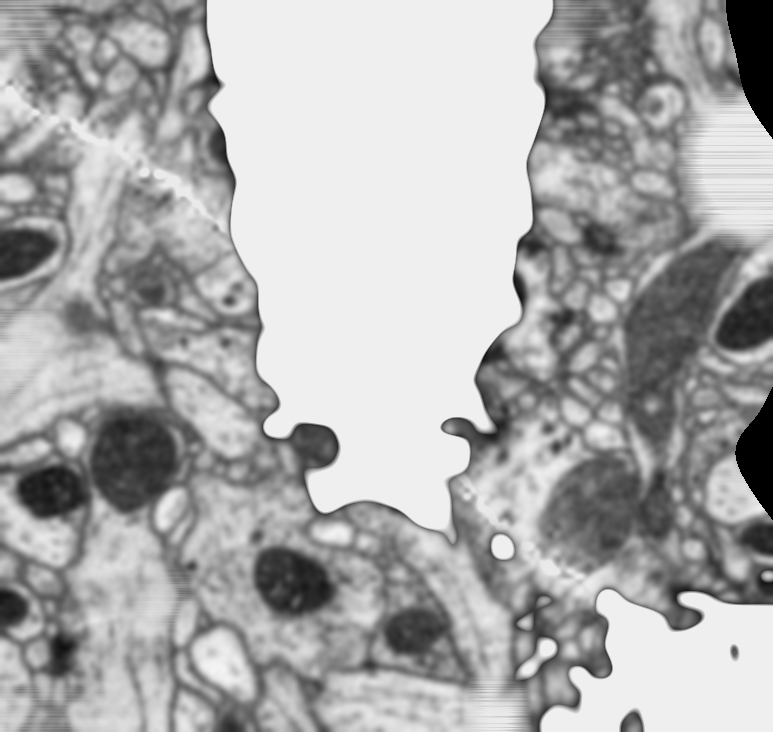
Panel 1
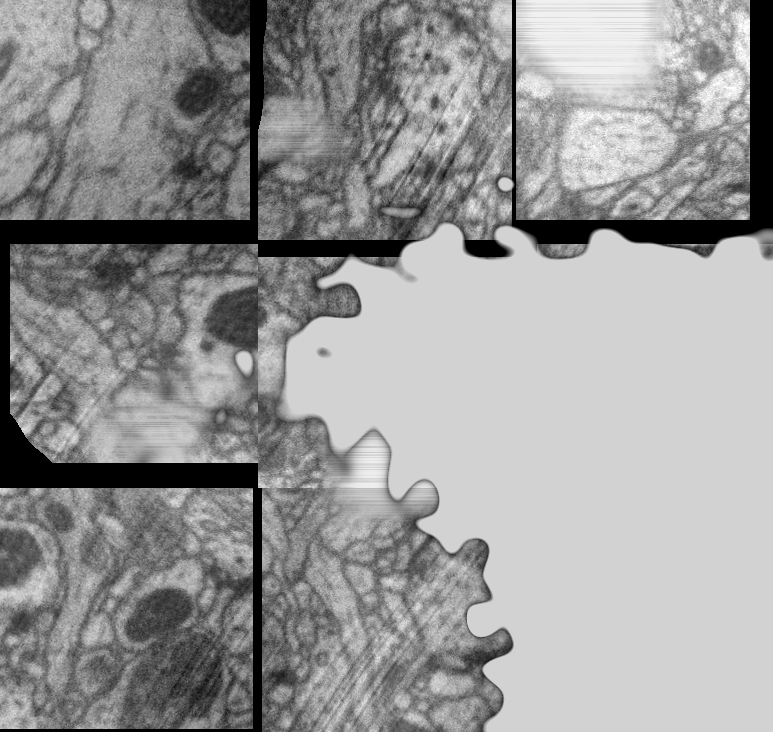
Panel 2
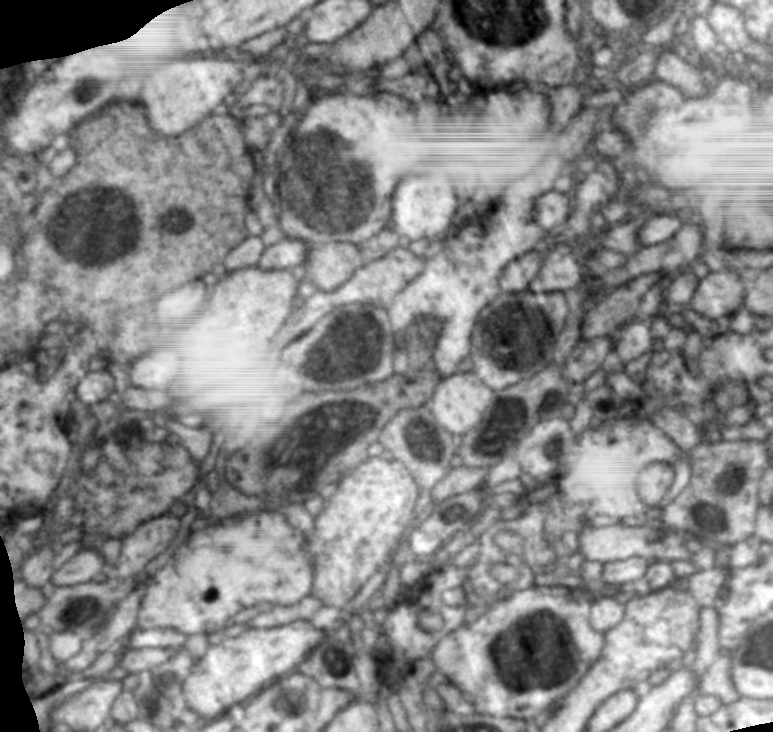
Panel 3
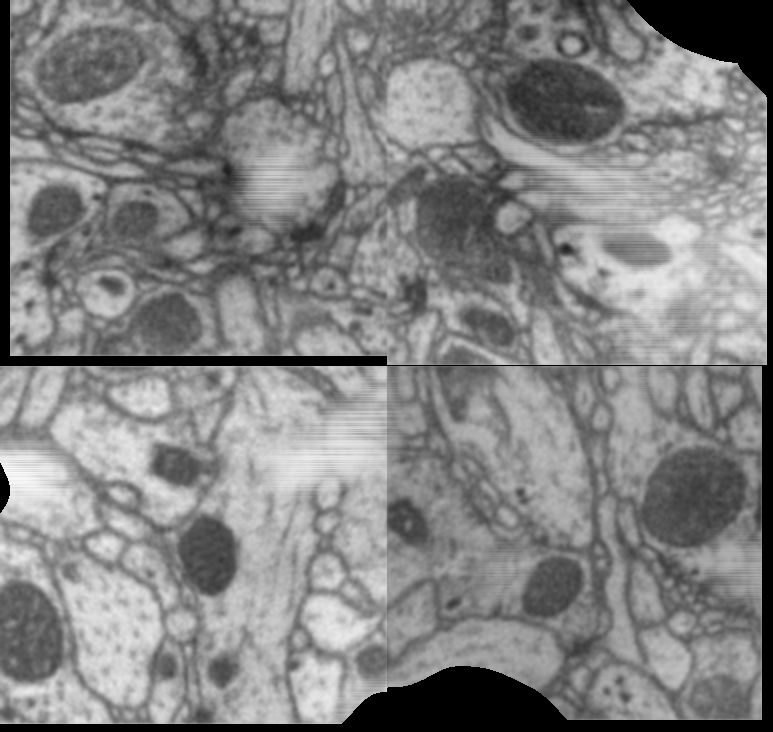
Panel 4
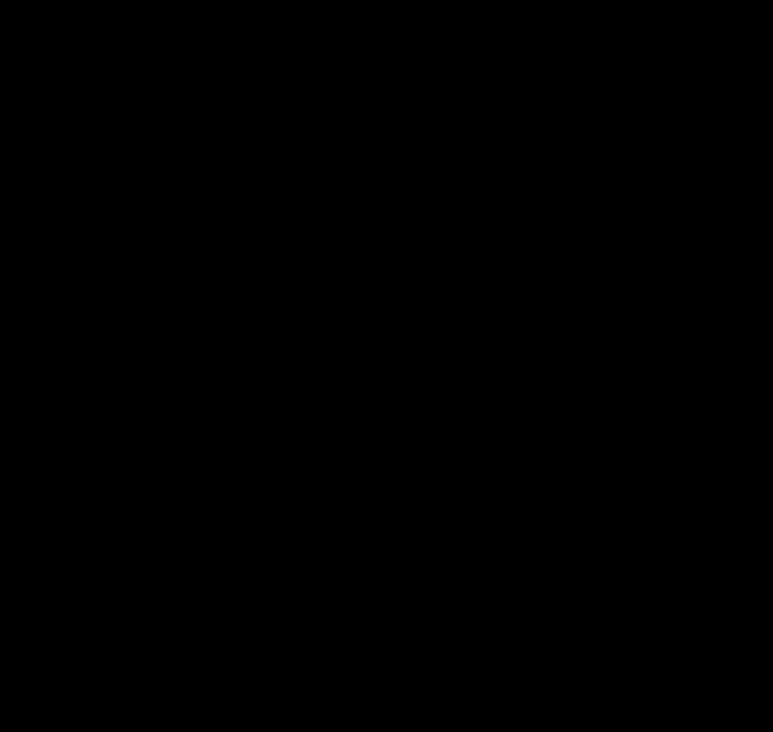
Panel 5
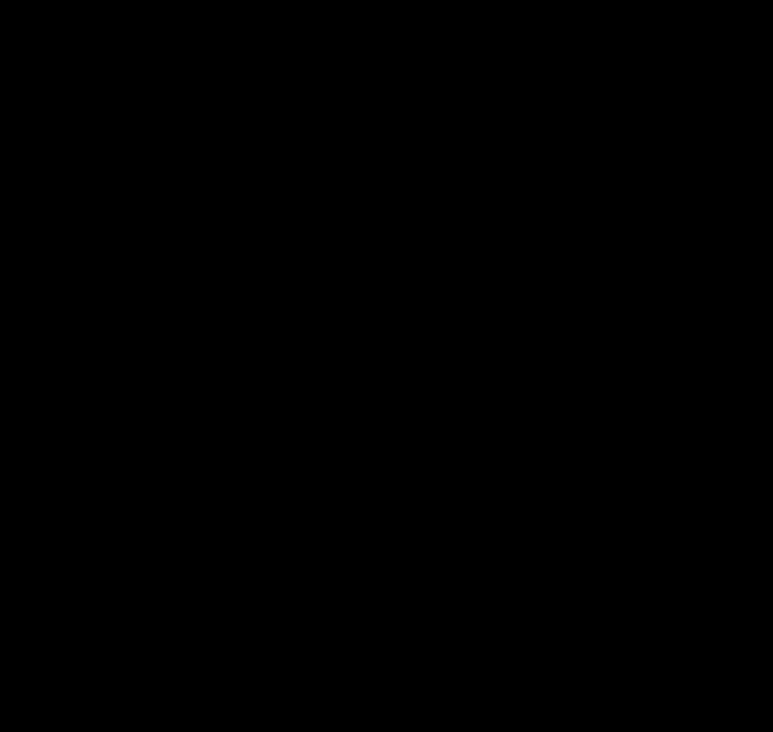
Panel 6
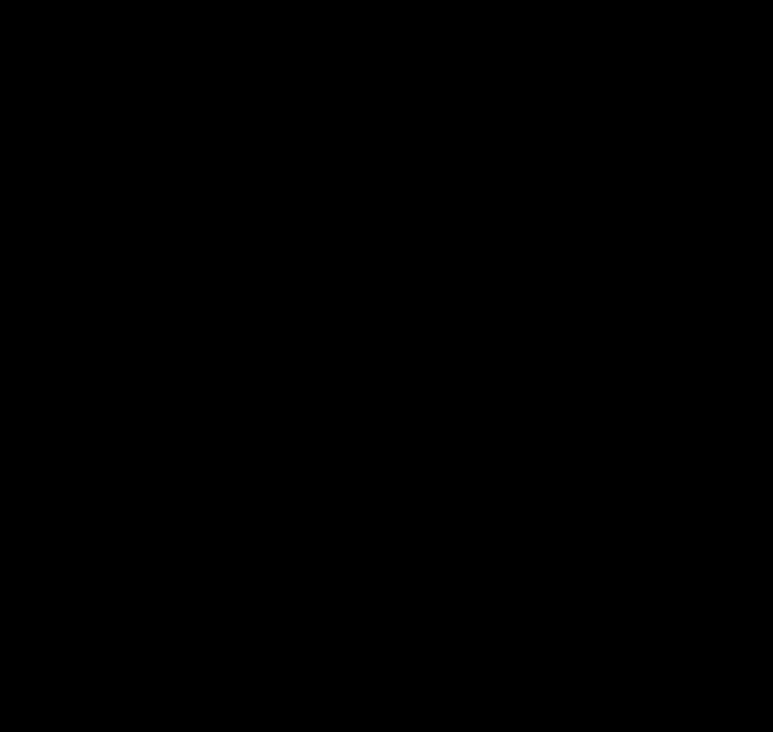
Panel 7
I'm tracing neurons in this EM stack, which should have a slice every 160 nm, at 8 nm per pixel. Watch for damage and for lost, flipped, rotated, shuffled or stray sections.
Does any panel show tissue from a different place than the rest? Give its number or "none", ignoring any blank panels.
3

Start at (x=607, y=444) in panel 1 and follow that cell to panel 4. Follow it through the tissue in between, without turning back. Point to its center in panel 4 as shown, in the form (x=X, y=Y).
(x=696, y=382)

